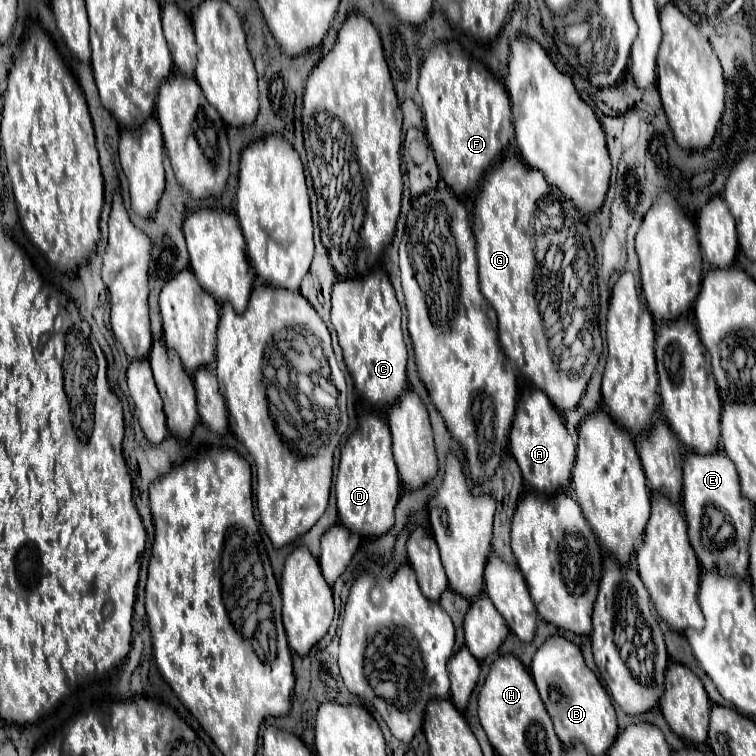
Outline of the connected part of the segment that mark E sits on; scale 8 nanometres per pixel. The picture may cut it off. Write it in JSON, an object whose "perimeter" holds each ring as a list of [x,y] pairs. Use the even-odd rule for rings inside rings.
{"perimeter":[[[689,451],[685,461],[683,461],[683,511],[685,519],[689,525],[689,539],[691,545],[703,565],[703,569],[719,567],[719,573],[733,573],[739,579],[747,577],[747,567],[749,567],[749,541],[751,541],[751,531],[753,531],[753,515],[755,507],[749,503],[747,497],[741,493],[741,483],[739,475],[735,469],[735,463],[727,459],[725,451],[715,451],[711,455],[699,455]]]}

